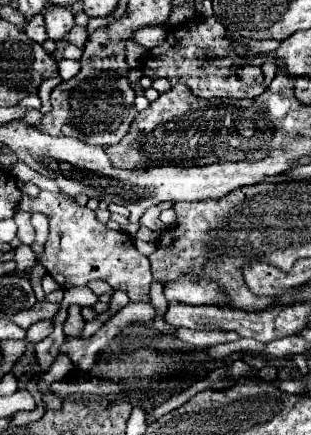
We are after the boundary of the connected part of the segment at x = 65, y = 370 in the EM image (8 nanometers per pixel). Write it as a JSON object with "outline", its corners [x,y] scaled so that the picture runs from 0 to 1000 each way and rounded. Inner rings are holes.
{"outline":[[[186,816],[180,830],[167,834],[167,844],[161,844],[148,857],[135,857],[129,876],[148,880],[148,885],[167,885],[174,876],[199,876],[232,848],[238,848],[232,830],[225,830],[212,816]]]}

